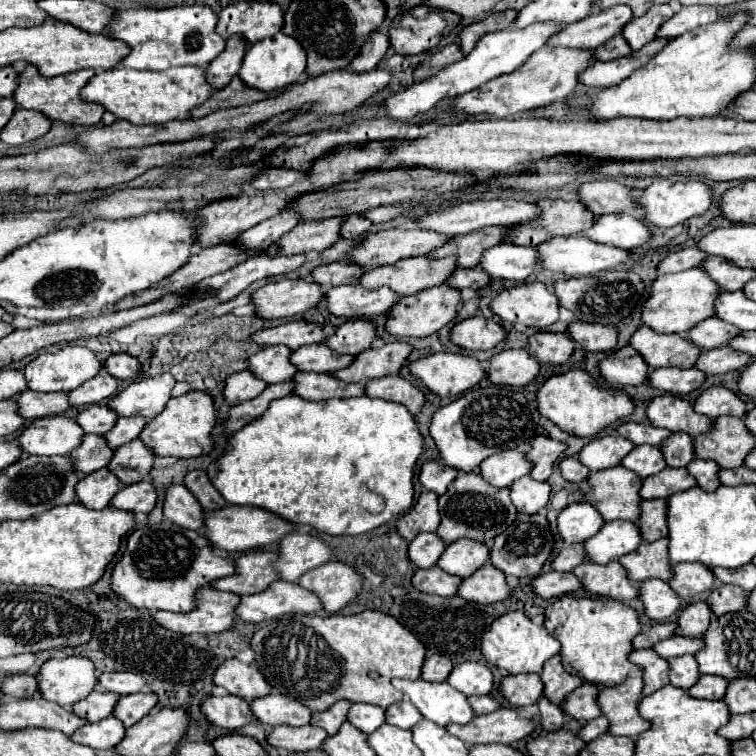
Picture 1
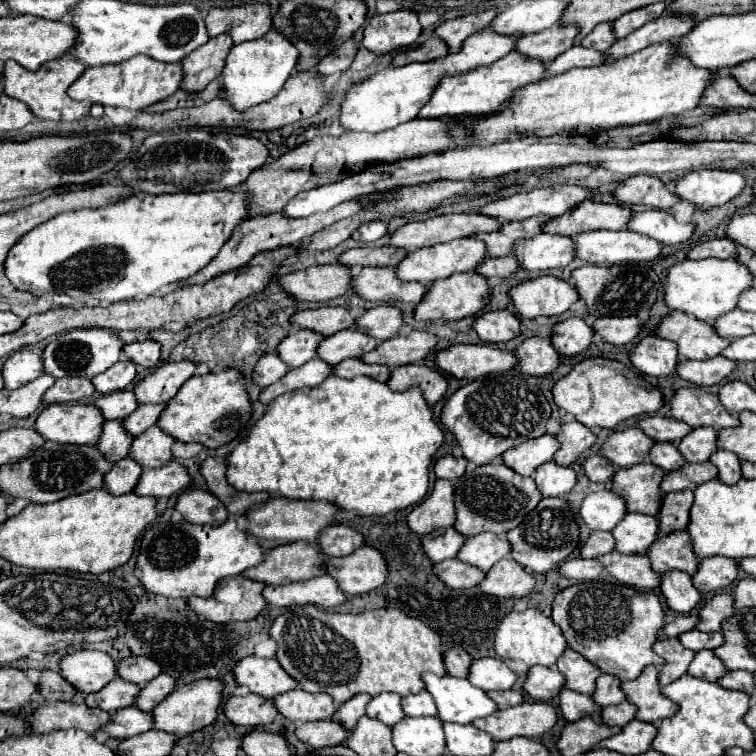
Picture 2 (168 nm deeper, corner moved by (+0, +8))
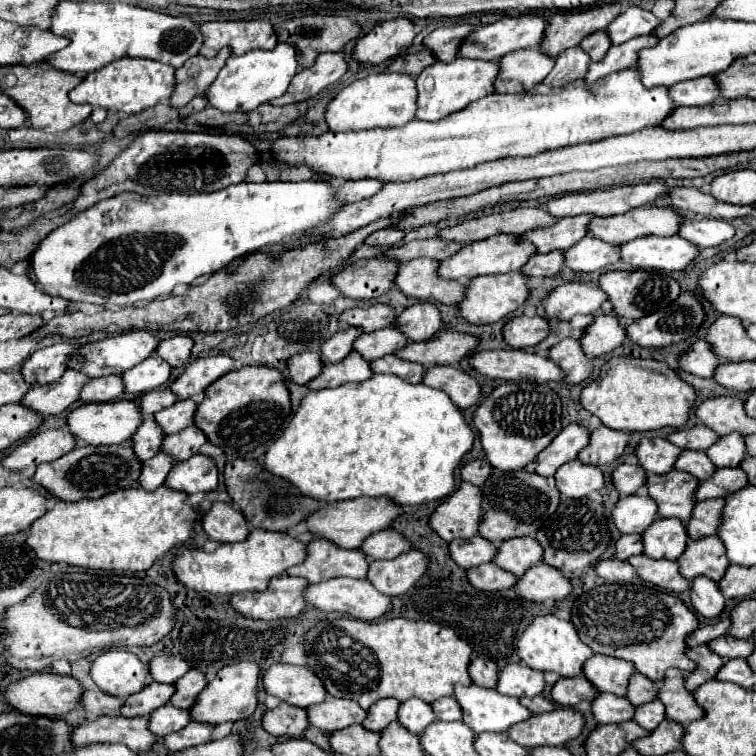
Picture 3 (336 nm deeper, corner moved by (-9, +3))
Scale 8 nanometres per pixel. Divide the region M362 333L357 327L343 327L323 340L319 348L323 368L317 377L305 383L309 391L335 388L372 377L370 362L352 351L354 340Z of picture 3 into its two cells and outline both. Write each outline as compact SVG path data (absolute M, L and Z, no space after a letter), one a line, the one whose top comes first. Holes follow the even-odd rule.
M343 327L342 330L323 340L319 348L321 363L329 365L342 361L352 352L354 340L362 333L363 331L357 327Z
M352 351L338 363L323 365L320 374L305 385L309 391L316 391L339 387L346 383L366 381L370 377L372 377L370 362Z

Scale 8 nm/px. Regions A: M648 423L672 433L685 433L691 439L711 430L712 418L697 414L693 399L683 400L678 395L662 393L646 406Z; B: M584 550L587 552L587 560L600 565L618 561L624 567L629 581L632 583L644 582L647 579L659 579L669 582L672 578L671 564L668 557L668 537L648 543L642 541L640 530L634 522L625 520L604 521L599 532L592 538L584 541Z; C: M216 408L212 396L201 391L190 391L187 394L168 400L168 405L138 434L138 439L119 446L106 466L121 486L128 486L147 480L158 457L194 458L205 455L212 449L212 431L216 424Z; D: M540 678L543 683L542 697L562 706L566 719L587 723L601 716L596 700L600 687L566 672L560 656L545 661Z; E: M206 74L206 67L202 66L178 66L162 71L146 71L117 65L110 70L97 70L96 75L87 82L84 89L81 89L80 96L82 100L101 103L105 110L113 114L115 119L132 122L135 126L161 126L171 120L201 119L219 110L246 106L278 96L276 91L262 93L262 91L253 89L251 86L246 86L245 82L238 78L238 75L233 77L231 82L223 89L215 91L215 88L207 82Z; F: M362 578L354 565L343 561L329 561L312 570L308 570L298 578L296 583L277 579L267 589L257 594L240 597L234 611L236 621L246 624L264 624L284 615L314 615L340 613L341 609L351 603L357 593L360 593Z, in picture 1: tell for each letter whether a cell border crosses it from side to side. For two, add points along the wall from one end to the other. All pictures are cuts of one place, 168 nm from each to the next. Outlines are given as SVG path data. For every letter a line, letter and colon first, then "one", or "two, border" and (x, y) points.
A: one
B: two, border (642, 541), (636, 549), (625, 553), (617, 560)
C: two, border (137, 439), (146, 445), (156, 457)
D: two, border (584, 681), (569, 692), (561, 700), (560, 704)
E: two, border (215, 91), (191, 112), (191, 117)
F: two, border (297, 581), (302, 587), (314, 593), (320, 601), (323, 612)

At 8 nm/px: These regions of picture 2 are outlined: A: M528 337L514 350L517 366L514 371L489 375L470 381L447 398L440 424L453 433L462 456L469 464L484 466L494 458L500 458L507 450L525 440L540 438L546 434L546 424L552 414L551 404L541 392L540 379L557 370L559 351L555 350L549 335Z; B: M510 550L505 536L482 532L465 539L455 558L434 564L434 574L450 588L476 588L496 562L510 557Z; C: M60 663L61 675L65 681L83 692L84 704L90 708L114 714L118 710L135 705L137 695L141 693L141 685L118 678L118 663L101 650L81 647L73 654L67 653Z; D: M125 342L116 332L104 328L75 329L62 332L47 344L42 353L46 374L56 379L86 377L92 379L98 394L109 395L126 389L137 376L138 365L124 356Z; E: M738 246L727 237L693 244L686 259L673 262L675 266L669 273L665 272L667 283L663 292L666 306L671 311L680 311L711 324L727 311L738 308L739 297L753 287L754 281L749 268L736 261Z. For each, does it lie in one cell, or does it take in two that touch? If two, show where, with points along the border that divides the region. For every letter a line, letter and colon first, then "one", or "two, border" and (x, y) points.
A: two, border (514, 370), (536, 376), (539, 379)
B: two, border (455, 557), (478, 566), (485, 572)
C: two, border (117, 677), (98, 691), (92, 691), (84, 695)
D: two, border (123, 355), (101, 373), (97, 373), (91, 378)
E: two, border (686, 259), (712, 256), (735, 259)

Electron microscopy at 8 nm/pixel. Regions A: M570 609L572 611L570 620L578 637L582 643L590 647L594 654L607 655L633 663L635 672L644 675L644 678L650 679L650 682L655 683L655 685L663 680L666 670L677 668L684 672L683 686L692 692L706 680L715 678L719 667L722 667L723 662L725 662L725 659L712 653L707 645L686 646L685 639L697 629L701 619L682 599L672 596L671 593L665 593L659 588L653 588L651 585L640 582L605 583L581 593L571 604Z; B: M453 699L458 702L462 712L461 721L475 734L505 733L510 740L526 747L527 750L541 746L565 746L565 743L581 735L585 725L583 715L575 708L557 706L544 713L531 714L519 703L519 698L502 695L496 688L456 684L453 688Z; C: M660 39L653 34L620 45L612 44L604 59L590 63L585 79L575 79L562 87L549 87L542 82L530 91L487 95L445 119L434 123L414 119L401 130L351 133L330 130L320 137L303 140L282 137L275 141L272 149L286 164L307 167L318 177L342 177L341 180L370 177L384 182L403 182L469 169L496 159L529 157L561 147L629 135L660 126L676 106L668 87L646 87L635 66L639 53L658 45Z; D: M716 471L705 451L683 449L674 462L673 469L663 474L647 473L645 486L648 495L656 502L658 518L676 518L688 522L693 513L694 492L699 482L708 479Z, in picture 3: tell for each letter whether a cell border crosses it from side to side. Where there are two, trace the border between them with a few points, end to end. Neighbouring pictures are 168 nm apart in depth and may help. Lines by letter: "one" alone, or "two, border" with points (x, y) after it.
A: two, border (687, 647), (684, 653), (694, 663), (694, 668), (684, 674)
B: two, border (531, 716), (520, 722), (515, 722), (505, 732)
C: two, border (634, 66), (615, 70), (594, 82), (590, 83), (585, 79)
D: two, border (673, 468), (684, 470), (699, 481)

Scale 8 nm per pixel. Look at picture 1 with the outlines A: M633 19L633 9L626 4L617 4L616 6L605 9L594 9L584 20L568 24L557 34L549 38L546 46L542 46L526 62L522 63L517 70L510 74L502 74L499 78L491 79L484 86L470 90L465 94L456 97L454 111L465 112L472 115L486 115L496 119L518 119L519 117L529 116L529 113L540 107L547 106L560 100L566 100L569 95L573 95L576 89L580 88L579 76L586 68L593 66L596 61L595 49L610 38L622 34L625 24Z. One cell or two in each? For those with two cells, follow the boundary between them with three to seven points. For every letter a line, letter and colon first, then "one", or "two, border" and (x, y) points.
A: two, border (547, 46), (555, 47), (560, 45), (570, 48), (594, 49)

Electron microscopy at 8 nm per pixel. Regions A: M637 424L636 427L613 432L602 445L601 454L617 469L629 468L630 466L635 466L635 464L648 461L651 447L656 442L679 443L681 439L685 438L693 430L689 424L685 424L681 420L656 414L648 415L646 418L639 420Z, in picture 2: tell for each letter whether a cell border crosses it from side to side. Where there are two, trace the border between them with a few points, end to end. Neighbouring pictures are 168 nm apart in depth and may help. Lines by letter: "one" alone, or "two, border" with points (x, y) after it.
A: two, border (636, 426), (640, 427), (656, 441)

